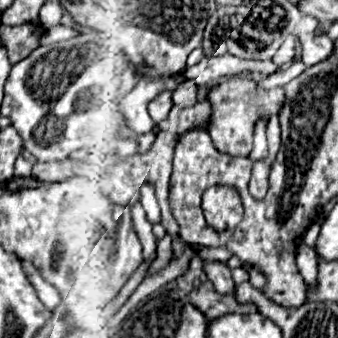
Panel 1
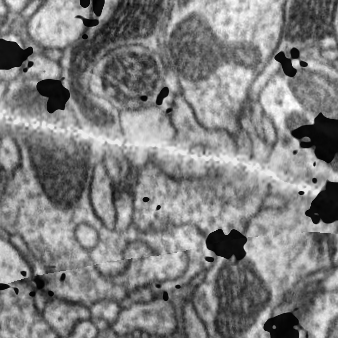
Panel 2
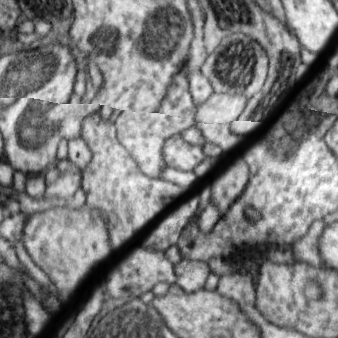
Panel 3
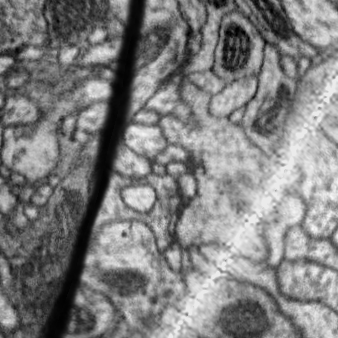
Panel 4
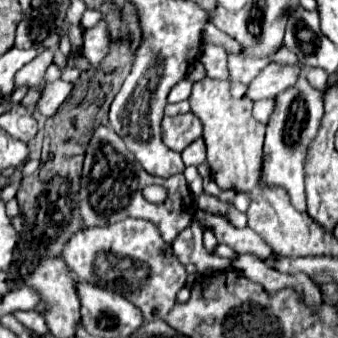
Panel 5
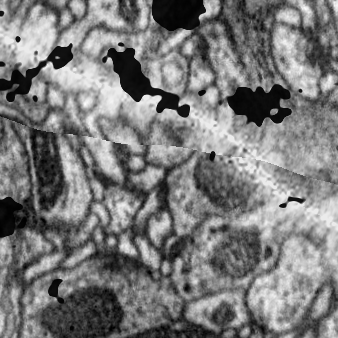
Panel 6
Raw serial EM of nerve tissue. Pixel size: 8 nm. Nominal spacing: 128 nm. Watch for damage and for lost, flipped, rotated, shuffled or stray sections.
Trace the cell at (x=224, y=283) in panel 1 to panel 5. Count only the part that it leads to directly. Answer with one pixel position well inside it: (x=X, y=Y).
(x=141, y=267)

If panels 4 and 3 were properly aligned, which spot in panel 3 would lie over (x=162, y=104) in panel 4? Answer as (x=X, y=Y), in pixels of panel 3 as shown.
(x=166, y=105)

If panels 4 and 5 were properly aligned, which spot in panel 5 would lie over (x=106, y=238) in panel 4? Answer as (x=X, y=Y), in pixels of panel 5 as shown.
(x=124, y=233)

